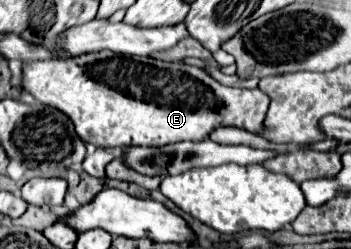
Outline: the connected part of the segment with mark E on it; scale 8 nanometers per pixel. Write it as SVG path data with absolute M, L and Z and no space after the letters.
M96 52L96 54L84 54L84 56L64 58L64 60L58 58L58 60L26 62L26 64L22 64L20 86L22 86L22 90L30 92L38 102L42 102L46 106L52 106L52 108L58 108L60 112L68 114L70 120L74 122L76 134L84 142L96 144L100 148L108 148L108 146L122 146L122 148L124 146L164 146L164 144L174 144L174 142L182 142L182 140L196 142L196 140L208 138L208 134L218 126L238 126L238 128L244 128L248 132L258 134L262 130L262 122L264 122L264 116L268 112L268 106L270 106L270 98L260 88L254 88L254 90L230 88L230 86L224 86L224 84L216 82L214 78L210 78L202 68L196 68L196 66L190 66L190 64L184 64L184 62L160 62L160 60L154 60L154 58L148 58L148 56L124 56L124 54L114 54L114 52Z

